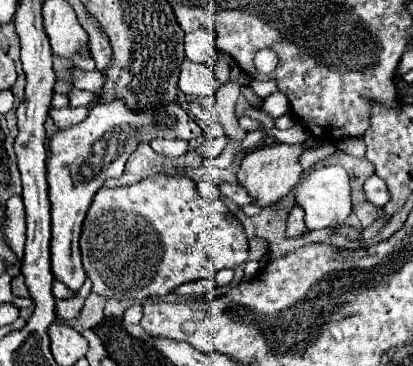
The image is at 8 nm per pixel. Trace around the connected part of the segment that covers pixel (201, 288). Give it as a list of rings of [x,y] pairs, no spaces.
[[[195,280],[195,282],[187,282],[181,284],[179,288],[175,288],[173,292],[179,296],[197,296],[197,294],[207,294],[215,288],[215,280]]]

